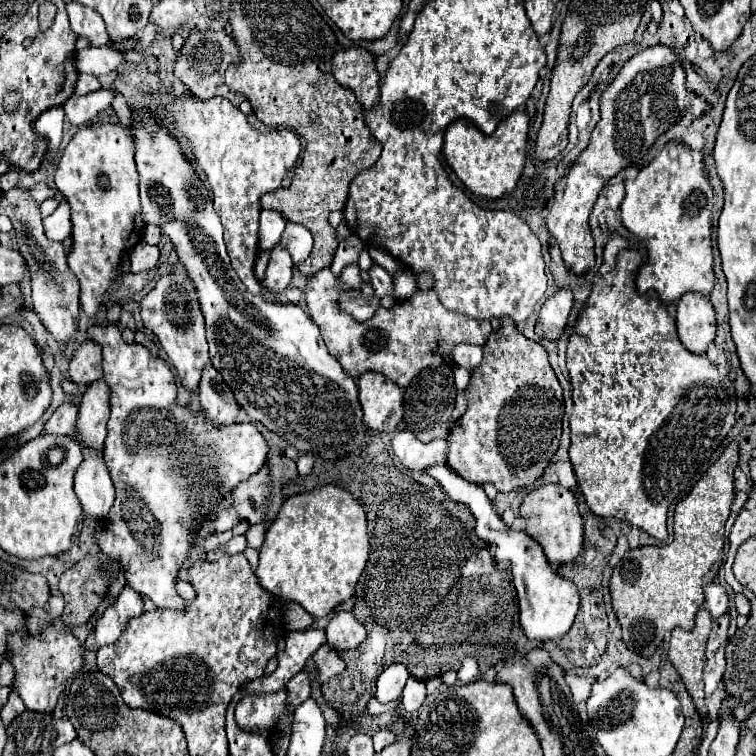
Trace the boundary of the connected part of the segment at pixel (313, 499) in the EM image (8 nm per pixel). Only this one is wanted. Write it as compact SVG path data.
M325 485L309 493L291 495L285 499L275 521L265 533L263 547L259 551L259 567L255 571L263 589L283 601L297 601L309 615L325 617L337 605L347 601L355 593L355 585L367 565L369 557L369 531L365 511L359 503L341 487Z

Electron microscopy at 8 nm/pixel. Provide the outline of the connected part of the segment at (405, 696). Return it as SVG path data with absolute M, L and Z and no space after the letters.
M410 676L402 692L401 703L407 711L417 711L426 699L426 686L424 681L420 681Z

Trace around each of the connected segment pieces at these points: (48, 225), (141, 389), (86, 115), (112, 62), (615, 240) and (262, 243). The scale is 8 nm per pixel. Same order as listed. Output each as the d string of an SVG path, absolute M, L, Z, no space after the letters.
M65 199L59 201L59 207L43 219L43 231L51 241L65 241L71 235L69 223L69 203Z
M105 325L105 327L89 327L89 339L93 339L95 343L99 343L103 347L103 379L107 381L107 385L111 387L111 417L109 417L109 423L107 423L107 439L105 439L105 447L103 447L103 457L105 457L105 463L109 467L109 473L111 473L111 479L115 483L115 491L117 491L117 497L115 497L115 505L111 507L109 515L105 515L105 519L99 519L101 527L97 527L95 531L95 537L97 537L97 545L99 549L111 559L115 561L123 571L125 571L125 579L127 579L127 585L131 589L135 589L139 595L145 595L149 597L157 607L169 607L169 609L175 609L175 611L183 611L187 607L185 599L177 593L177 573L181 569L181 565L187 561L189 557L189 551L191 551L191 545L195 541L195 533L203 527L203 523L207 519L211 519L215 515L215 509L219 507L219 501L227 495L231 495L231 491L241 483L241 481L247 481L251 475L255 475L263 463L267 461L267 453L269 453L269 443L265 441L265 437L259 433L259 429L253 425L253 423L233 423L229 427L213 427L213 423L209 423L209 419L205 419L205 415L201 415L201 411L189 411L189 407L181 407L175 399L177 399L177 385L175 385L175 379L173 379L173 371L171 367L157 355L151 355L149 349L145 349L143 345L139 343L131 343L127 345L123 339L121 339L121 331L115 327L115 325Z
M99 89L93 93L87 93L83 97L73 95L65 105L65 115L71 123L87 123L93 119L93 115L101 113L103 109L107 109L113 101L115 91L113 89Z
M87 47L75 53L75 69L79 73L93 73L93 75L103 75L113 71L121 61L123 61L123 53L117 49L109 49L109 47Z
M611 235L611 239L605 245L605 255L603 255L603 265L599 267L591 295L585 303L585 307L579 311L579 317L571 329L569 345L567 345L567 369L569 369L569 381L573 385L573 413L569 417L570 439L569 457L573 463L573 471L577 477L577 483L583 491L583 497L589 505L589 509L599 515L599 517L617 517L629 525L635 525L643 531L647 531L651 537L665 541L667 539L667 509L671 503L677 499L683 499L689 495L693 485L703 477L703 473L709 469L713 463L713 453L719 449L721 441L727 437L735 423L735 393L733 393L733 383L727 377L721 377L717 367L705 357L705 355L693 355L683 347L683 343L677 337L675 331L675 319L669 317L665 305L660 301L655 291L650 290L646 293L635 291L635 275L643 263L643 257L637 249L631 249L627 239L621 235Z
M262 210L259 219L259 252L271 250L281 239L285 229L284 217L273 210Z

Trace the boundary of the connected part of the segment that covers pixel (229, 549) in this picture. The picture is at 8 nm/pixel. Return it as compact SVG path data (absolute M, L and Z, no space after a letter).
M245 535L234 536L226 544L220 546L222 550L231 555L243 553L246 547L247 541Z

